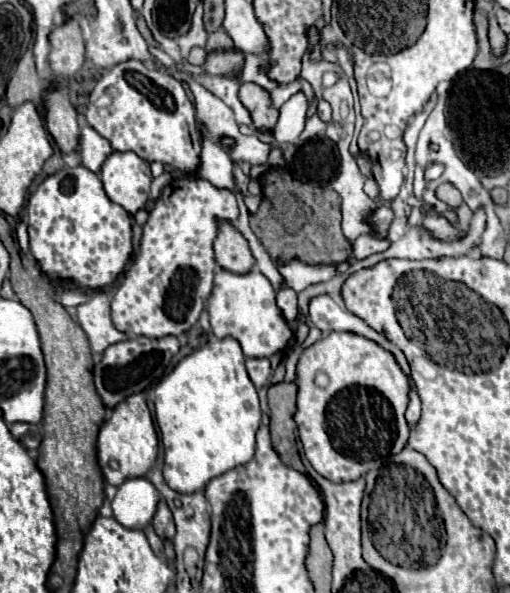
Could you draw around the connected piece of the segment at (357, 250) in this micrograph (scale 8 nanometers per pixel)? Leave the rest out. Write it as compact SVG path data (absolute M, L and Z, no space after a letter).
M361 234L355 242L353 242L353 256L357 260L363 260L371 254L377 254L377 252L383 252L385 248L389 246L389 240L377 240L377 236L373 234Z

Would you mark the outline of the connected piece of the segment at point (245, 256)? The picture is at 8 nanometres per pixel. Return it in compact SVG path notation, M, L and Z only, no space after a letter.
M219 222L219 234L213 242L213 250L215 258L219 258L219 266L229 272L249 272L249 268L253 268L249 244L233 222Z

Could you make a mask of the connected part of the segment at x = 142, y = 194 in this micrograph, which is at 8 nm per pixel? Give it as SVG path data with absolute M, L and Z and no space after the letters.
M111 152L101 166L105 194L129 214L135 214L145 206L151 180L149 162L133 156L133 152Z

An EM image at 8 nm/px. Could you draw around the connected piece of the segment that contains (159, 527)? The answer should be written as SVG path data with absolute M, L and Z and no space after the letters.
M165 500L159 502L157 514L155 514L155 518L153 518L153 528L155 528L155 532L159 534L159 538L163 538L163 540L173 540L173 536L175 536L173 516L171 516Z

